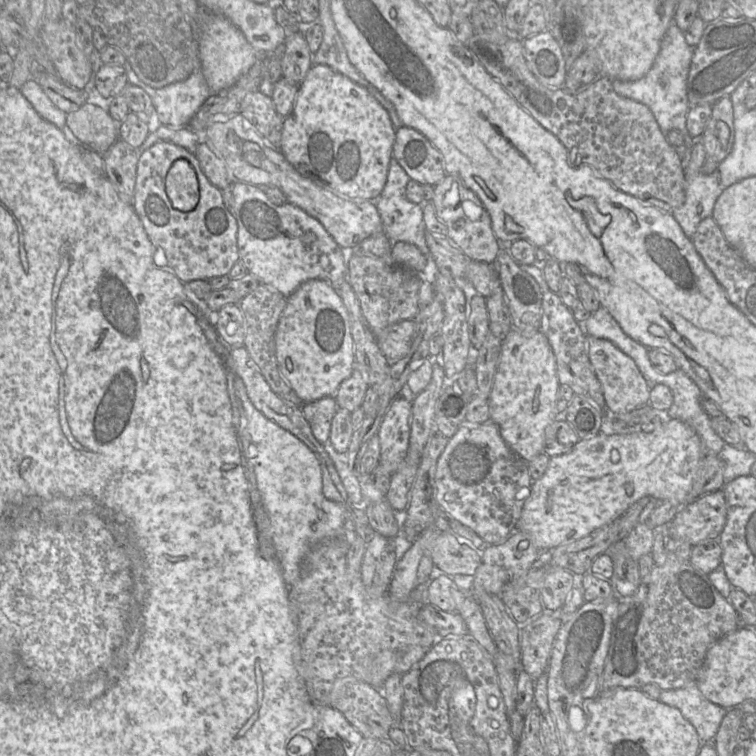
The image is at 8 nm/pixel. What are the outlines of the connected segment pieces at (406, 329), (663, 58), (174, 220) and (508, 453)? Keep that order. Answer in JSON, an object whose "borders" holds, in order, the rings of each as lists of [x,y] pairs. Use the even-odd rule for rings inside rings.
{"borders":[[[[413,319],[403,320],[385,328],[377,337],[377,343],[390,364],[407,355],[415,331]]],[[[672,22],[661,41],[651,69],[643,78],[636,81],[612,80],[613,89],[618,95],[640,102],[651,110],[665,137],[670,130],[679,131],[687,149],[694,145],[694,138],[686,127],[687,113],[691,107],[687,97],[687,79],[693,53],[694,48],[688,45],[682,30]]],[[[160,141],[141,154],[137,164],[132,207],[149,241],[154,246],[157,260],[164,263],[166,268],[183,283],[188,283],[192,280],[211,280],[214,277],[228,275],[234,264],[240,259],[237,245],[237,221],[225,206],[222,190],[207,179],[195,154],[181,146],[171,142]],[[178,159],[185,159],[191,164],[199,182],[200,199],[197,206],[189,212],[175,209],[165,190],[165,179],[168,170]]],[[[465,421],[438,458],[435,496],[438,506],[452,519],[474,531],[487,544],[499,545],[517,530],[532,483],[528,462],[508,446],[496,423]]]]}

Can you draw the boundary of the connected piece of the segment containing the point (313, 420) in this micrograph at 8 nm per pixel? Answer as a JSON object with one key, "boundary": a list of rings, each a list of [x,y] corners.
{"boundary":[[[323,397],[316,401],[304,403],[302,413],[310,425],[312,434],[322,445],[330,445],[330,427],[338,405],[334,397]]]}

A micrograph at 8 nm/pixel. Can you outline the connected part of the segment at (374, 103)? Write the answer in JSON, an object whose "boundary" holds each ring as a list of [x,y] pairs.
{"boundary":[[[313,64],[298,89],[293,111],[284,118],[281,152],[285,158],[301,174],[344,197],[377,199],[387,181],[396,134],[388,112],[366,88],[327,65]]]}

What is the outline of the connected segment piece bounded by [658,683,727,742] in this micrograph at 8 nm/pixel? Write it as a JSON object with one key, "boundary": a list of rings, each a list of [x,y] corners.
{"boundary":[[[696,683],[680,689],[662,690],[658,700],[678,708],[695,727],[701,742],[714,740],[727,713],[724,707],[709,701]]]}

